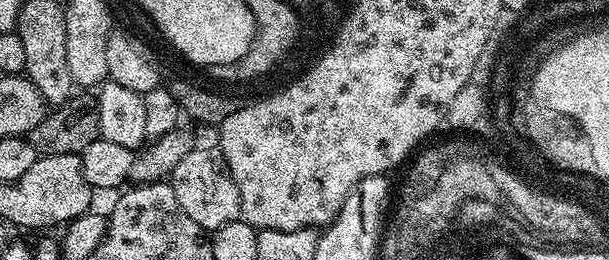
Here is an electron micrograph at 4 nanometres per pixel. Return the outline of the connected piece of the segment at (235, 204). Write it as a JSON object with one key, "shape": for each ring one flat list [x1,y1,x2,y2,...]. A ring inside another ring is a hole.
{"shape":[[194,148,173,168,170,181,174,188,174,196,178,196,178,204,182,204,182,212,194,220,206,232,214,232,226,224,240,218,240,197,238,188,228,171,219,149,200,150]]}

